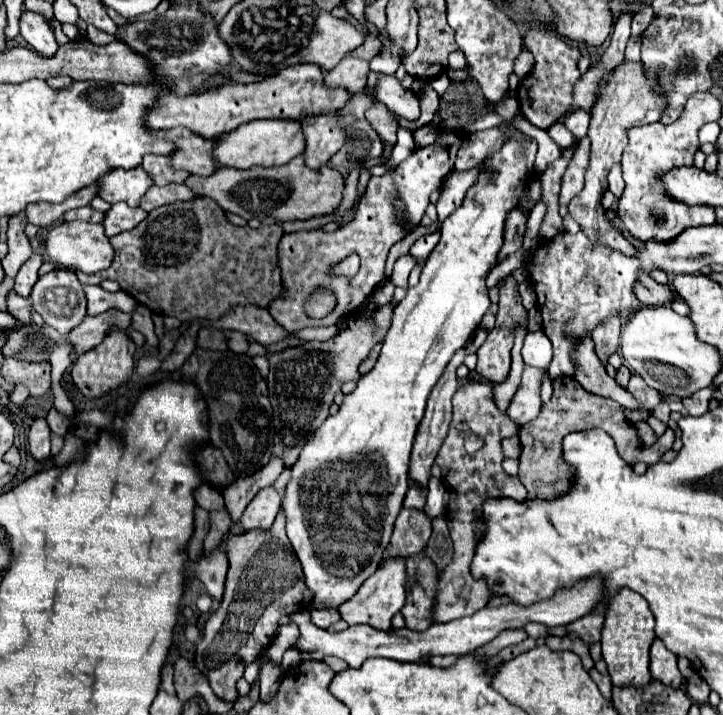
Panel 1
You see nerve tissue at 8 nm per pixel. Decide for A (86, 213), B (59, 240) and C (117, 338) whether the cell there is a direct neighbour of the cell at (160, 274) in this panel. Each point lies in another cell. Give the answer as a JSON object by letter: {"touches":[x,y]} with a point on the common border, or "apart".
{"A":"apart","B":{"touches":[104,269]},"C":"apart"}

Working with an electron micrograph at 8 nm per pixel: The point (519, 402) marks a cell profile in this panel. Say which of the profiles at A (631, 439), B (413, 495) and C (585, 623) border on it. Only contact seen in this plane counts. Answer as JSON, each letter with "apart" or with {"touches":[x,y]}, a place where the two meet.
{"A":{"touches":[532,419]},"B":"apart","C":"apart"}

